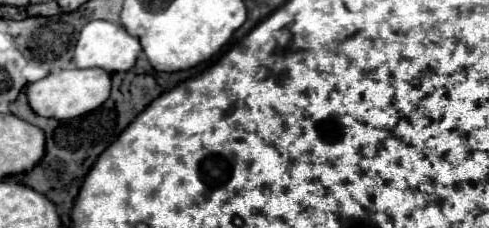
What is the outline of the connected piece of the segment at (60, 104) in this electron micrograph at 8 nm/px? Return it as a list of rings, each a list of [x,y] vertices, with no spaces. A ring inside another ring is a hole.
[[[85,68],[85,70],[61,70],[57,74],[49,74],[47,78],[33,82],[27,86],[29,106],[47,118],[57,120],[71,120],[83,116],[87,112],[97,110],[111,94],[111,74],[99,68]]]

